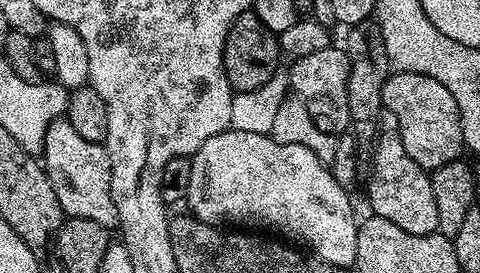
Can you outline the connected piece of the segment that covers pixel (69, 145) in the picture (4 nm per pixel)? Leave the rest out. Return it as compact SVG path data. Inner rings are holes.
M66 117L54 119L45 133L41 162L53 185L53 193L57 193L57 201L61 201L64 216L86 217L102 227L118 228L117 205L113 205L111 192L111 162L103 143L85 141Z

